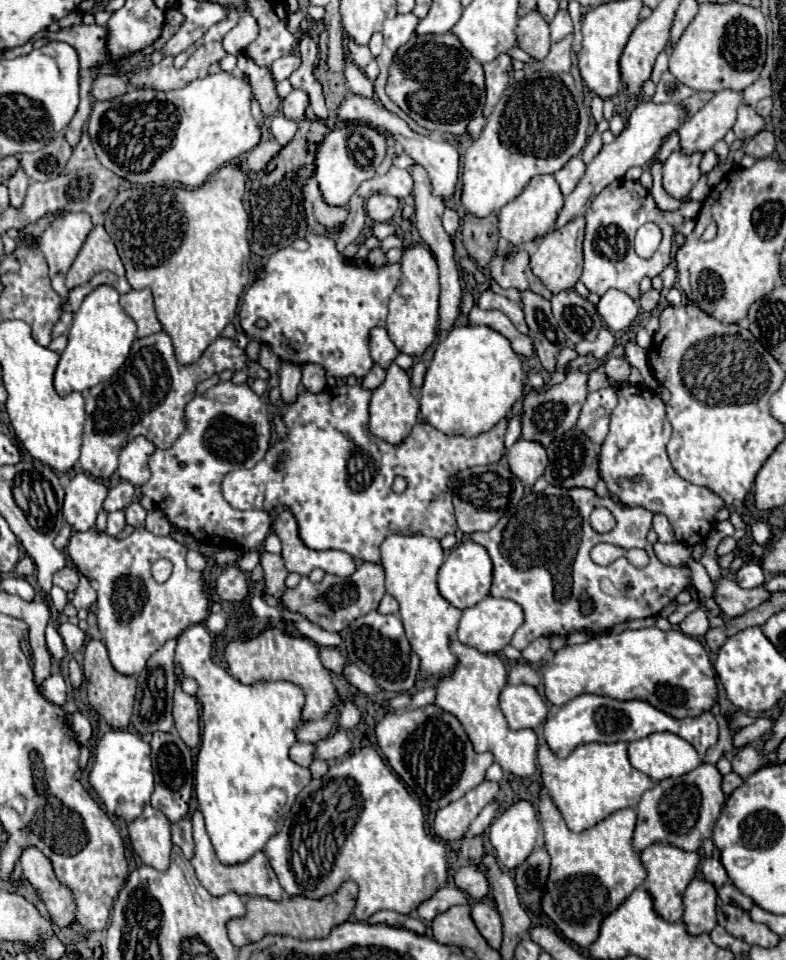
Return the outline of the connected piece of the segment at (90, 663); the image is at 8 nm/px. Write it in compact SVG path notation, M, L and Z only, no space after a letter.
M90 640L84 650L84 676L88 682L88 702L90 706L110 724L110 728L128 728L132 718L132 704L134 704L134 692L136 692L136 678L134 676L122 676L118 674L110 660L108 650L100 640Z

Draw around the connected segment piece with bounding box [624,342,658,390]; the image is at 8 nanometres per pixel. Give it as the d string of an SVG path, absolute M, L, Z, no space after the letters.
M628 344L626 346L626 358L628 358L628 362L632 364L632 366L636 366L638 370L640 370L640 374L642 374L642 378L644 378L644 384L648 384L650 388L658 388L658 382L654 380L654 376L652 376L652 372L650 372L650 366L648 366L648 358L646 358L646 350L644 348L640 348L638 344Z

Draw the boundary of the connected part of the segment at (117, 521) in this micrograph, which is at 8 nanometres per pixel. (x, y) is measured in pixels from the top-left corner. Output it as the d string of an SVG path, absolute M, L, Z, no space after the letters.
M110 512L108 514L108 526L106 526L106 534L108 536L116 536L118 532L122 532L126 528L126 520L124 520L124 512Z

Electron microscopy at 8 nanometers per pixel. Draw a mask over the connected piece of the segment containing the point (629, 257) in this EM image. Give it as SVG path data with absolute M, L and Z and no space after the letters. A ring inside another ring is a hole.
M616 180L608 184L592 202L592 206L586 212L586 236L584 236L584 272L582 282L590 292L596 292L598 296L604 296L610 288L622 290L634 300L640 298L638 286L642 278L654 278L658 276L672 260L670 248L674 238L674 226L696 218L700 212L700 202L688 202L682 204L678 212L660 212L650 192L640 184L632 180ZM654 222L662 230L662 242L658 250L652 254L652 258L644 260L634 252L634 236L636 230L646 224Z

